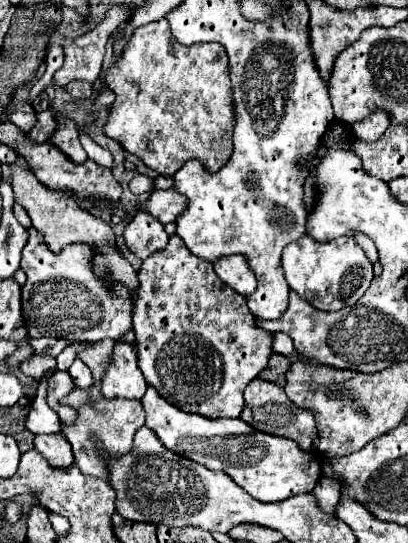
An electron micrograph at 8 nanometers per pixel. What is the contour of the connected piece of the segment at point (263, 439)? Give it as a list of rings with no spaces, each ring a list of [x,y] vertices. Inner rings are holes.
[[[153,386],[147,388],[141,404],[147,414],[145,426],[151,428],[155,436],[159,436],[165,448],[169,448],[171,452],[179,452],[179,456],[199,462],[209,470],[225,472],[245,492],[253,494],[255,500],[279,502],[295,494],[311,492],[321,476],[323,458],[319,454],[301,450],[293,440],[253,430],[241,418],[209,420],[199,414],[185,414],[183,410],[163,400],[157,390],[153,390]]]

